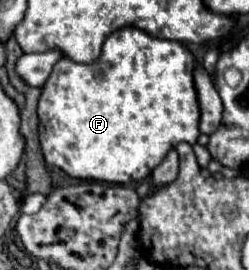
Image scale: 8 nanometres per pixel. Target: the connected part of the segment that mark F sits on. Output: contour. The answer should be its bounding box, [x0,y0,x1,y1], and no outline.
[38,28,200,184]

